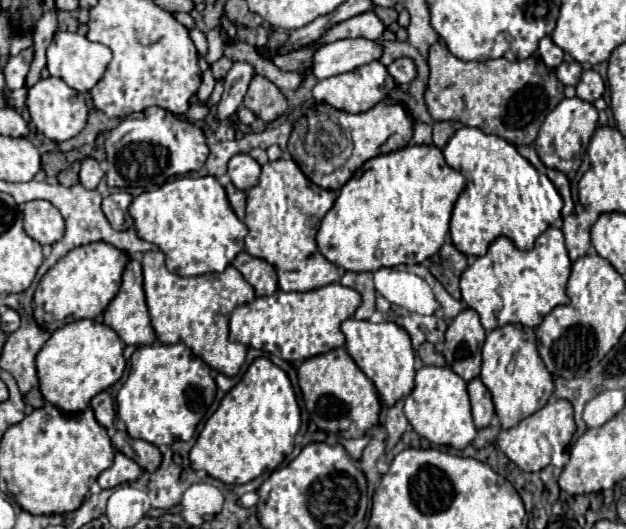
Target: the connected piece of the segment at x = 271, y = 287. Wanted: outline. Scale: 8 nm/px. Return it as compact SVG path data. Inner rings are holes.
M240 252L232 260L232 266L252 284L252 288L256 290L256 296L270 296L278 292L276 270L266 260L254 258L248 252Z

